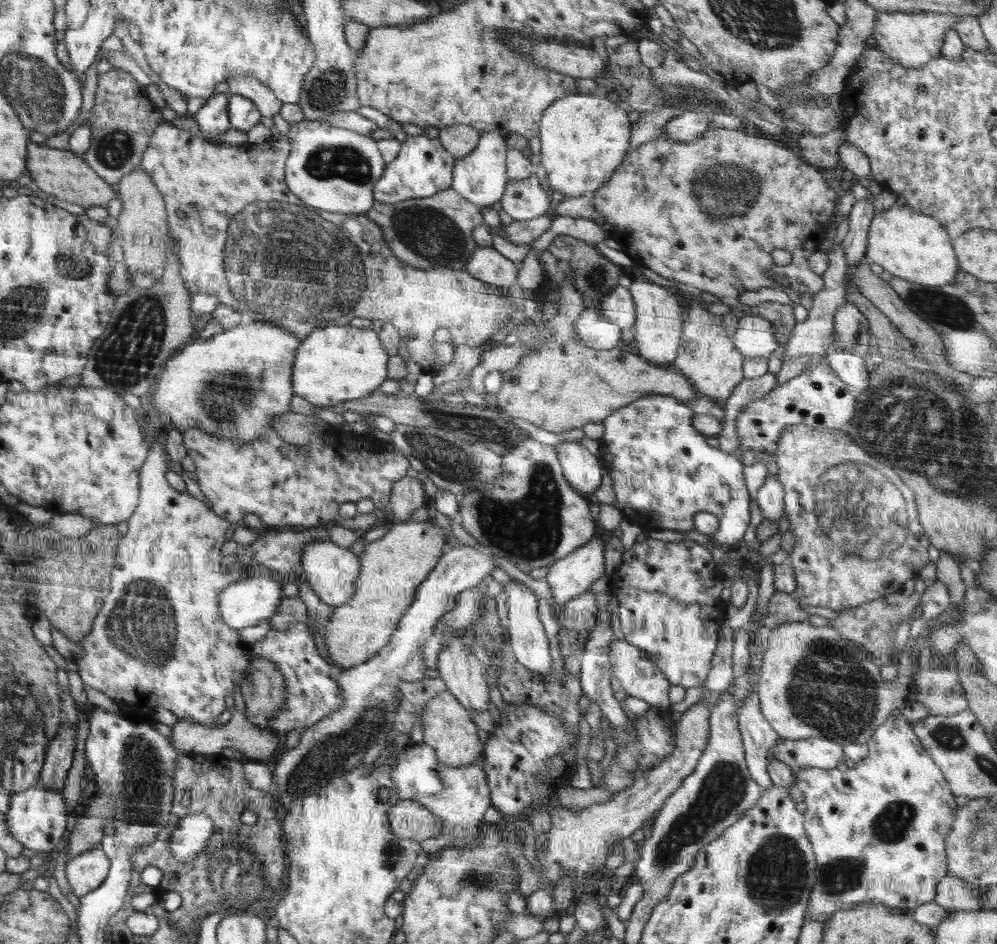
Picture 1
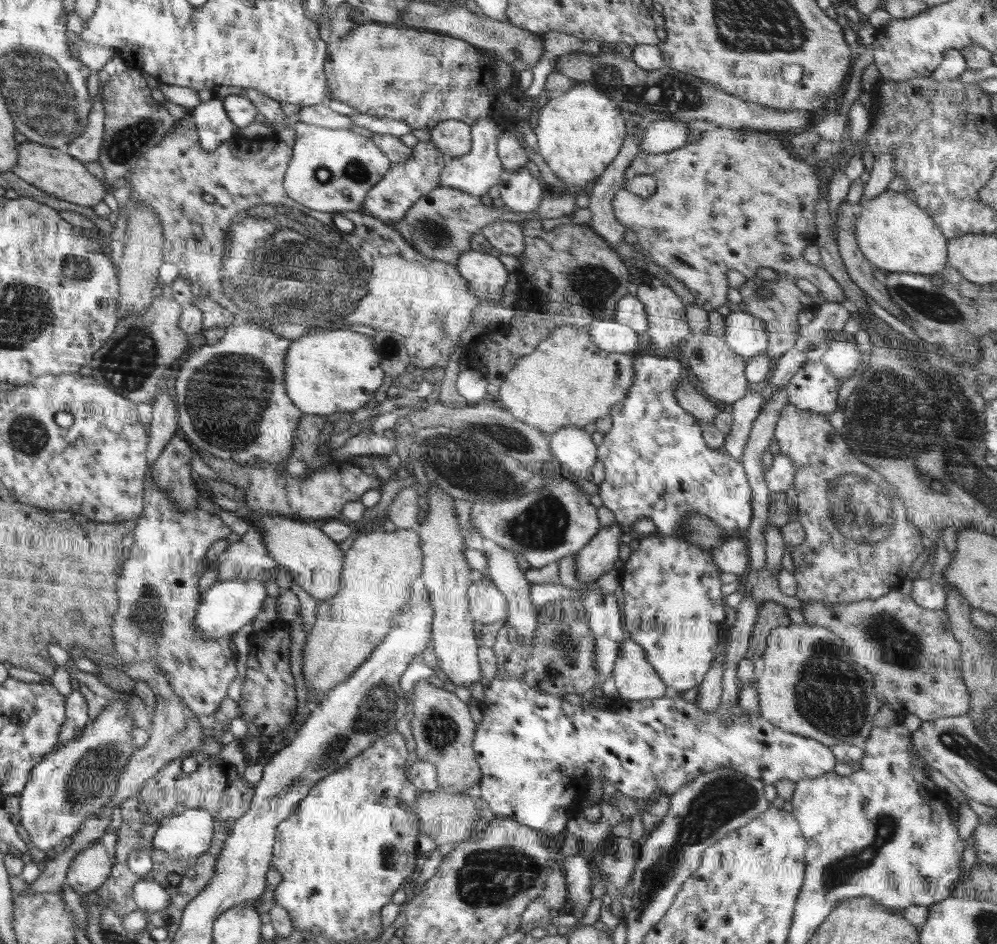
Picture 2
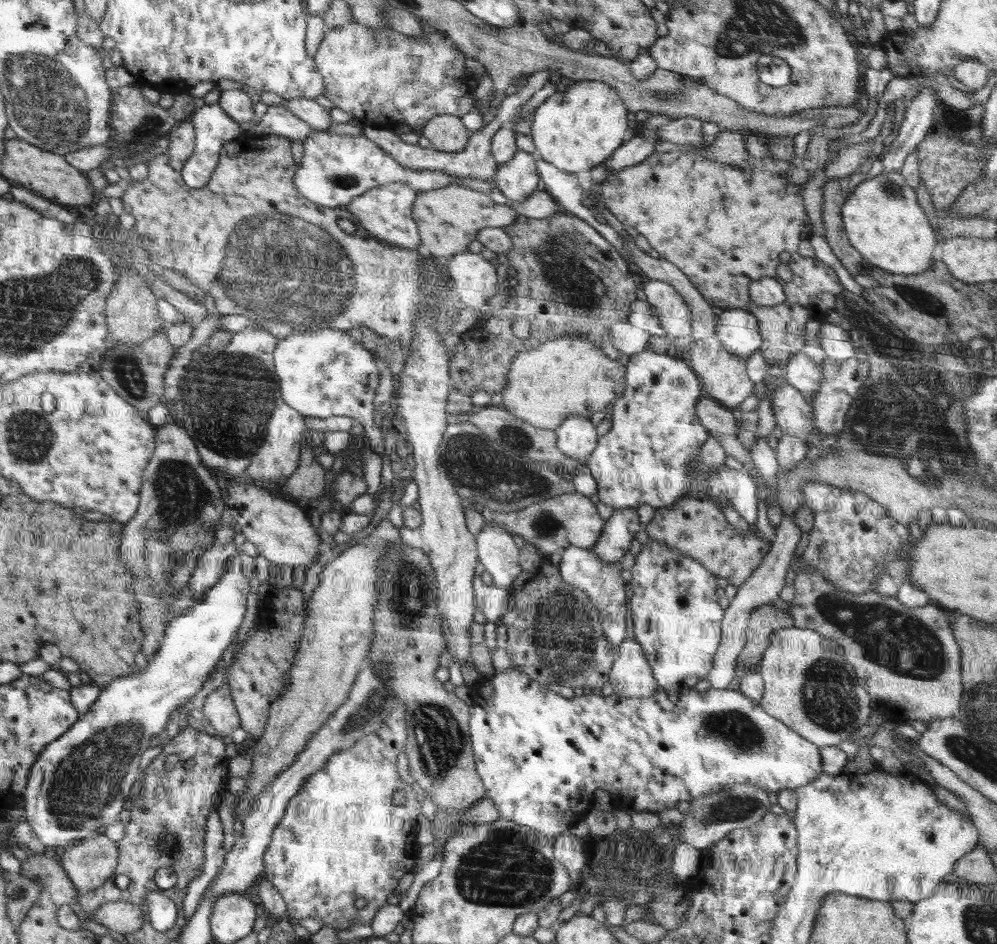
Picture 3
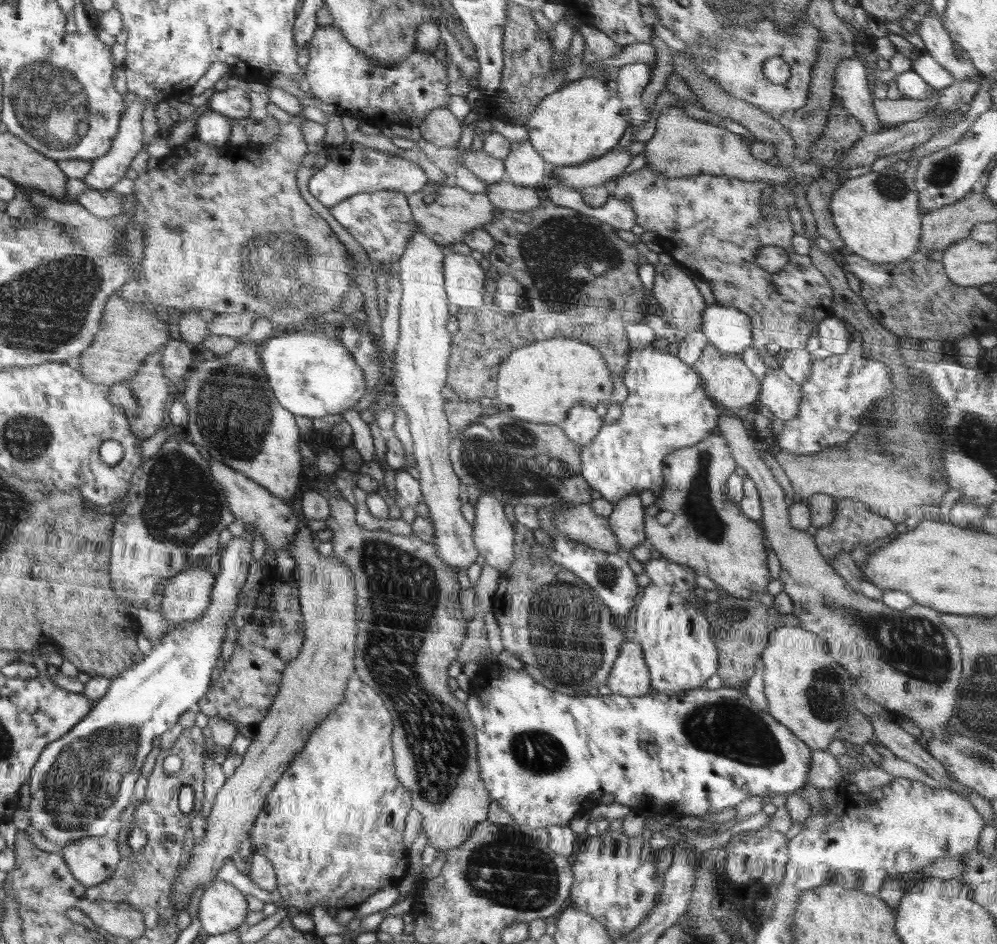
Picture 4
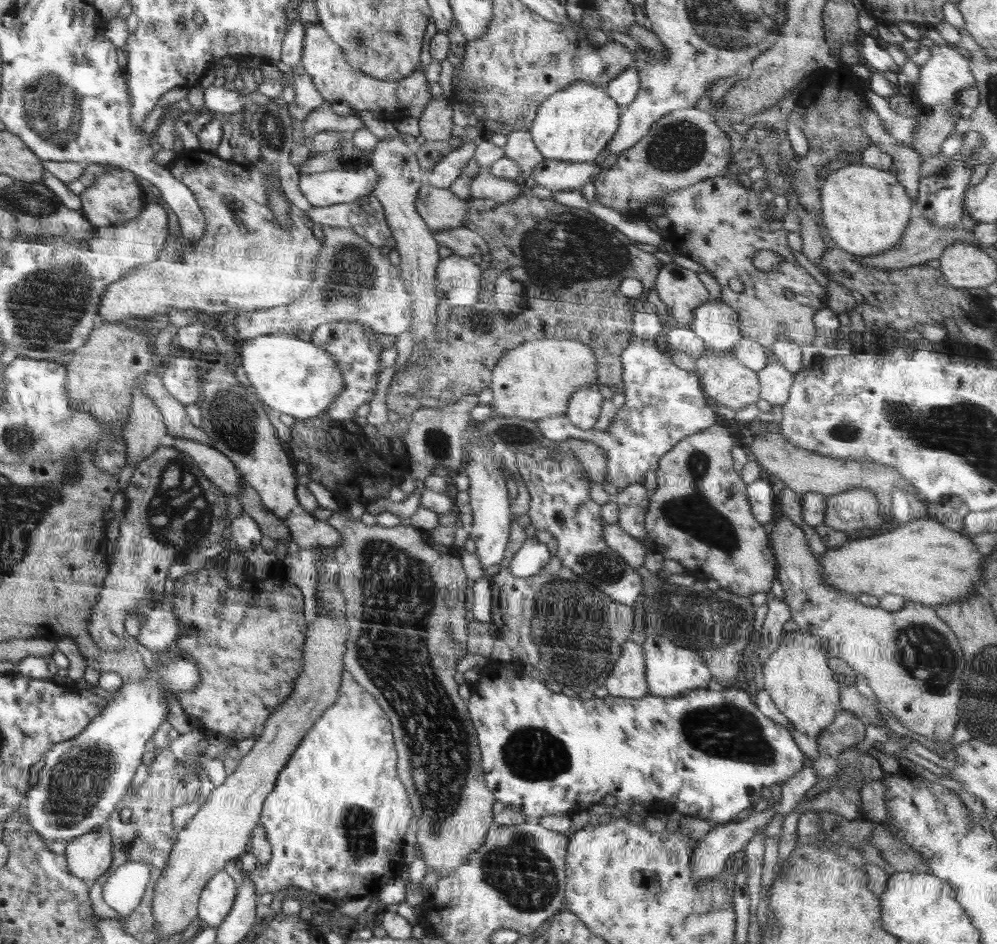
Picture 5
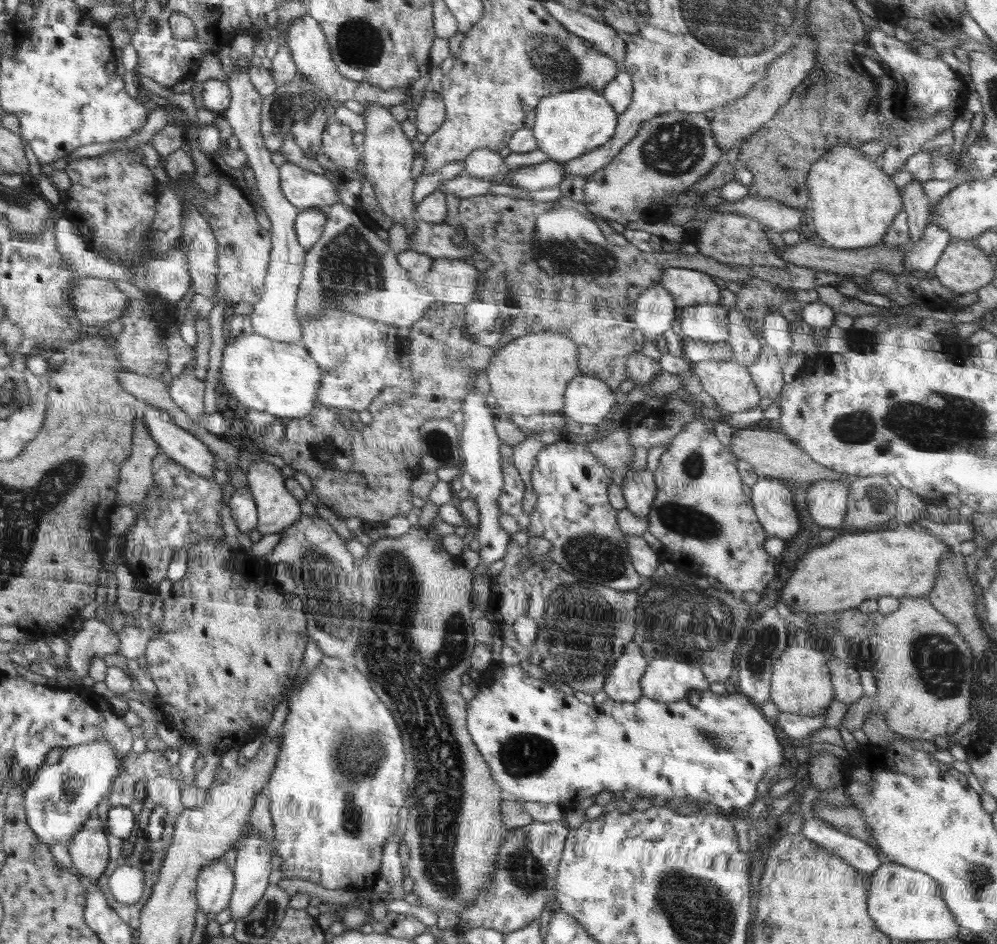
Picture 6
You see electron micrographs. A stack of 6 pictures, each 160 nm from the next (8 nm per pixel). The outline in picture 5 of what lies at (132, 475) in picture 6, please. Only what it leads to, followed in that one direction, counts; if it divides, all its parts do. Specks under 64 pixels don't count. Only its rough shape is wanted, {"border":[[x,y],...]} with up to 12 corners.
{"border":[[133,388],[123,429],[127,462],[158,450],[166,427],[157,403]]}

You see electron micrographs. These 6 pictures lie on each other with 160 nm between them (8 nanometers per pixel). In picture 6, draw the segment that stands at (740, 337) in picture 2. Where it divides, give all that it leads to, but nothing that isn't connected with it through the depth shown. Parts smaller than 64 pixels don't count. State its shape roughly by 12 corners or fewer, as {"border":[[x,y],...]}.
{"border":[[697,304],[680,310],[679,335],[727,342],[729,309]]}

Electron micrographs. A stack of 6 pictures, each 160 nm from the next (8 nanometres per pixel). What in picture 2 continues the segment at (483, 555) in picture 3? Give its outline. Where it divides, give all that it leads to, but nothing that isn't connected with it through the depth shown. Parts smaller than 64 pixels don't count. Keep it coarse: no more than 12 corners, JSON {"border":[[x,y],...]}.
{"border":[[502,547],[488,548],[487,574],[509,604],[506,622],[533,645],[538,608],[531,583]]}

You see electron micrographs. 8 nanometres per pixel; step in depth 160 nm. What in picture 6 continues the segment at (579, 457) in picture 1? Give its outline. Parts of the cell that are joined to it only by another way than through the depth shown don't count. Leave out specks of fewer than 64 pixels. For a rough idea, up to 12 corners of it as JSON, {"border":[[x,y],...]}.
{"border":[[588,374],[570,380],[562,414],[598,425],[619,406],[614,390]]}

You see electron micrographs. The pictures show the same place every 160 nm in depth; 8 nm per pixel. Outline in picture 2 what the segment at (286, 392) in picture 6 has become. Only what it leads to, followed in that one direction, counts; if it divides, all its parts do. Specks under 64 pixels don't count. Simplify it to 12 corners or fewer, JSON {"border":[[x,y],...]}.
{"border":[[370,335],[294,340],[286,391],[303,414],[353,412],[382,386]]}

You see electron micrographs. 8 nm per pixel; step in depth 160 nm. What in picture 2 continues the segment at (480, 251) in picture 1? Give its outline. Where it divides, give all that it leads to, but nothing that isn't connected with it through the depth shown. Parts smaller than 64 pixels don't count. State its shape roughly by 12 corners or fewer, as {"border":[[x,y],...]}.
{"border":[[470,251],[456,269],[479,300],[503,295],[509,272],[498,257]]}

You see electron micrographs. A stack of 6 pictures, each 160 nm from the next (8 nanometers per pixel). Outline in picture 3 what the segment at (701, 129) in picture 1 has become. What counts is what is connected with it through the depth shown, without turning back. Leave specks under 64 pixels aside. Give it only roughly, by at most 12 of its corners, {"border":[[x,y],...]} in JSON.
{"border":[[638,136],[623,142],[604,166],[622,170],[654,151],[657,137]]}

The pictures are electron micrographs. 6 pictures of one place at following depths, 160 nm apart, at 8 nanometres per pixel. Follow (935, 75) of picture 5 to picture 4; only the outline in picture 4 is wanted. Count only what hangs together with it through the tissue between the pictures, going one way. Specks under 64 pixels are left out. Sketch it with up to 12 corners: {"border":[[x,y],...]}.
{"border":[[938,15],[918,24],[923,50],[958,80],[979,78],[954,53]]}

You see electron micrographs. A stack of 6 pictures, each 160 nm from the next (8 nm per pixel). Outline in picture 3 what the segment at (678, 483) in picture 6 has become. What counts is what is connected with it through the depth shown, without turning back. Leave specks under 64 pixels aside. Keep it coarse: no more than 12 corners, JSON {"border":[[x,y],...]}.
{"border":[[711,435],[689,491],[642,537],[672,546],[740,588],[768,540],[740,534],[711,502],[709,470],[727,454]]}

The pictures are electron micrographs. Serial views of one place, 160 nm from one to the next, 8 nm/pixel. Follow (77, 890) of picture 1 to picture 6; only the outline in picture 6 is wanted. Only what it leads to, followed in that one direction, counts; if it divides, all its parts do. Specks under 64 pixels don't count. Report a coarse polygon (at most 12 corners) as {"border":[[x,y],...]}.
{"border":[[93,813],[67,841],[73,871],[97,880],[109,867],[106,824]]}

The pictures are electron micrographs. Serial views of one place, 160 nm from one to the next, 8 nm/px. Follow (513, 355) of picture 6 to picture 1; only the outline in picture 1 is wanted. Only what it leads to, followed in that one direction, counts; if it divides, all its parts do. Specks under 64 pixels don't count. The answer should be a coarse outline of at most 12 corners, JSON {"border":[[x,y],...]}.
{"border":[[574,281],[495,407],[560,433],[646,395],[700,396],[623,345],[588,347]]}

